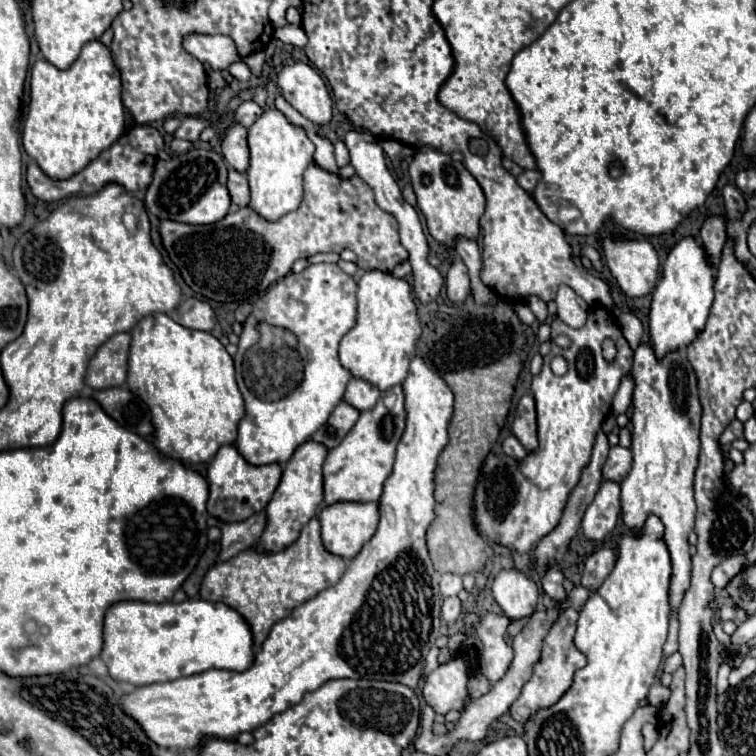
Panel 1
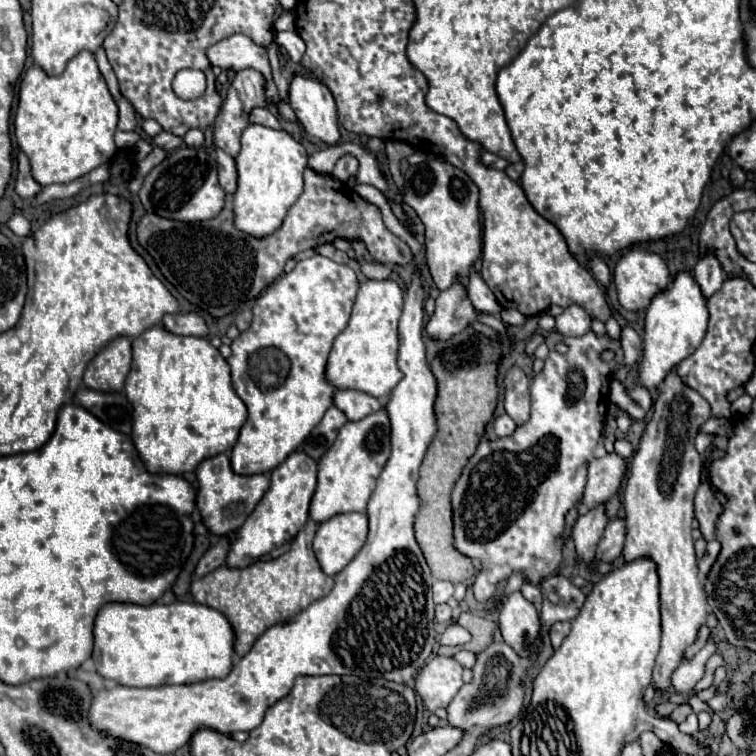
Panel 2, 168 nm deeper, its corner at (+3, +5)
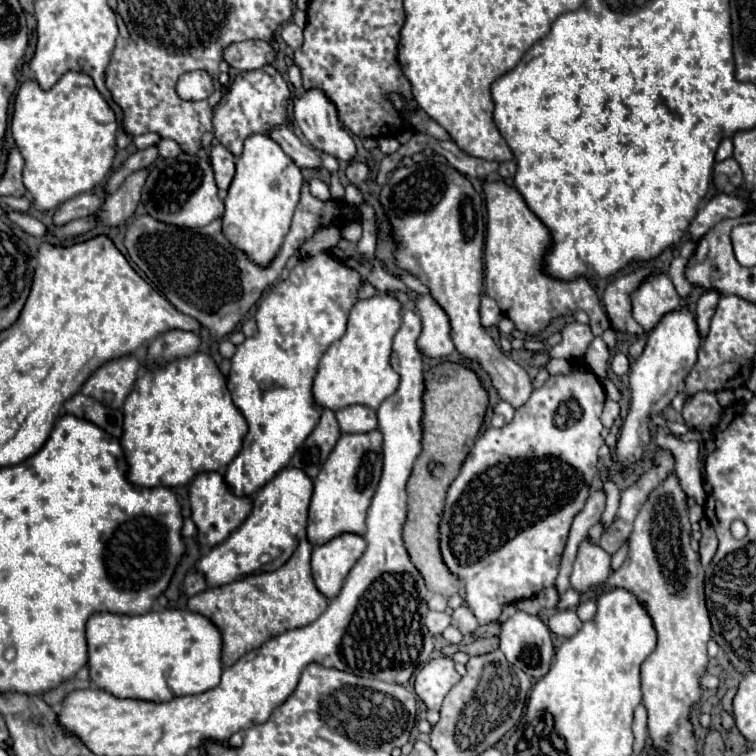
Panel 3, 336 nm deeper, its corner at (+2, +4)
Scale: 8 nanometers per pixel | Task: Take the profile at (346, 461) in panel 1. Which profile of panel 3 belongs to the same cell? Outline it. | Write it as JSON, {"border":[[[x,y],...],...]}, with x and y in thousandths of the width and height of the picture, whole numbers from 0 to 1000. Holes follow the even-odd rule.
{"border":[[[505,571],[452,574],[426,622],[415,632],[415,653],[407,683],[407,714],[415,722],[434,717],[452,704],[481,706],[481,688],[489,661],[505,630]]]}

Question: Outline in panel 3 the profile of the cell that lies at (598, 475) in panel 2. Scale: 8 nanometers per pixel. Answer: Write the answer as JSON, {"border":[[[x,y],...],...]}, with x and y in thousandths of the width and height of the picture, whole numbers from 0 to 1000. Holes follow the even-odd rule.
{"border":[[[783,648],[778,661],[775,661],[775,669],[759,683],[759,690],[757,690],[754,706],[751,706],[751,717],[746,725],[743,746],[741,746],[741,759],[735,765],[735,778],[741,786],[746,786],[754,778],[754,759],[757,759],[757,746],[762,738],[765,720],[778,709],[780,696],[796,685],[799,669],[802,669],[802,651],[799,648]]]}

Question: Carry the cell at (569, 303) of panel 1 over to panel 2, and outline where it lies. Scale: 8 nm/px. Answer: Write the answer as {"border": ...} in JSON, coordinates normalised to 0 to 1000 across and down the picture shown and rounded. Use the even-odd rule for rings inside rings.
{"border":[[[755,403],[737,419],[737,438],[747,446],[774,443],[782,438],[782,419],[766,403]]]}

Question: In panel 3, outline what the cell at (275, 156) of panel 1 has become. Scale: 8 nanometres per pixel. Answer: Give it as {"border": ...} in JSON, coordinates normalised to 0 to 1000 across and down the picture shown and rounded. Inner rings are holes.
{"border":[[[333,177],[323,185],[323,198],[312,212],[312,233],[296,265],[299,280],[294,286],[296,312],[317,331],[323,331],[339,349],[360,347],[376,312],[381,310],[389,275],[397,265],[399,225],[392,214],[352,177]]]}

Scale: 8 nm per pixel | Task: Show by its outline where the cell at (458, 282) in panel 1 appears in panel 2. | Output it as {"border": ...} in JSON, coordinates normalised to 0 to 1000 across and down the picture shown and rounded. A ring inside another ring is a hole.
{"border":[[[602,374],[599,380],[583,385],[581,393],[575,396],[575,411],[567,419],[562,438],[573,448],[591,451],[628,425],[631,411],[626,409],[620,393],[615,390],[612,377]]]}

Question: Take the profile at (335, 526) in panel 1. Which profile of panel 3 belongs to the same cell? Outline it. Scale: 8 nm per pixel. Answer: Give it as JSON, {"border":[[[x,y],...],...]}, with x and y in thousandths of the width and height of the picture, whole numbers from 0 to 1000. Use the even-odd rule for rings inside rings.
{"border":[[[447,706],[413,730],[413,759],[421,780],[439,791],[450,783],[455,762],[463,757],[466,746],[479,735],[484,717],[476,706]]]}

